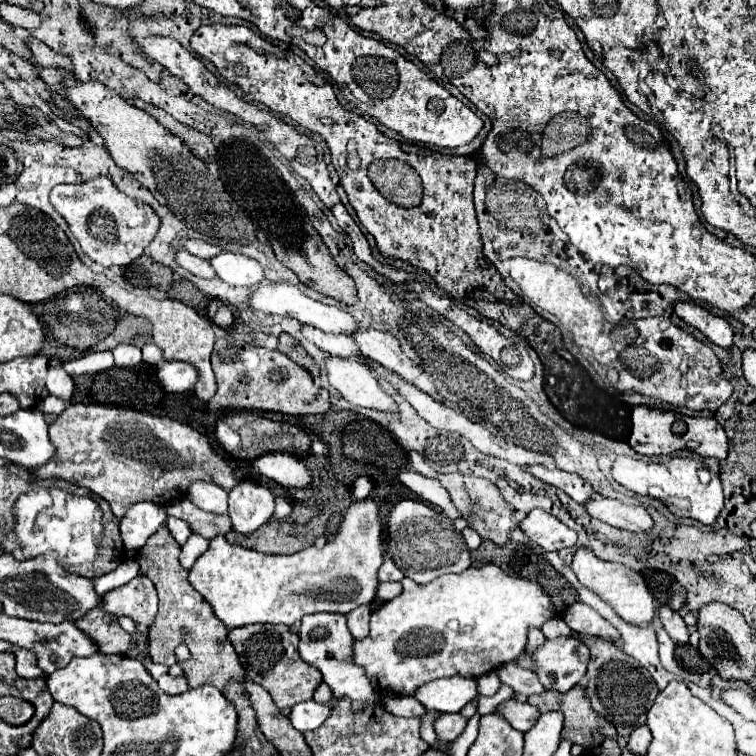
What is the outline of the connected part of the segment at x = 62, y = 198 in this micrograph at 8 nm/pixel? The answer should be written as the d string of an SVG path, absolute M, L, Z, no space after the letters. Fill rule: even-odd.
M102 175L78 185L56 185L50 191L50 203L70 225L82 251L102 267L130 265L144 253L160 227L160 217L150 205L120 193L116 185Z

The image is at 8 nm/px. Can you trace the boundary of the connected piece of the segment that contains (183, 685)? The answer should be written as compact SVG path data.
M166 673L166 675L162 675L162 677L158 679L158 685L160 685L160 689L162 689L164 693L168 693L168 695L180 695L180 693L184 693L184 691L188 689L188 683L184 681L184 675L182 675L182 677L170 677L170 675Z

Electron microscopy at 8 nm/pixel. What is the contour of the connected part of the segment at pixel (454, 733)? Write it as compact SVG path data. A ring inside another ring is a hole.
M442 713L436 721L434 721L434 729L440 741L448 743L454 741L466 727L468 719L464 719L460 713Z

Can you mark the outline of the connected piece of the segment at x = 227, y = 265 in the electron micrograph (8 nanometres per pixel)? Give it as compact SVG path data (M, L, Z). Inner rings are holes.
M222 251L210 259L210 265L216 271L216 275L230 285L254 287L264 279L264 271L258 265L258 261L240 253Z

